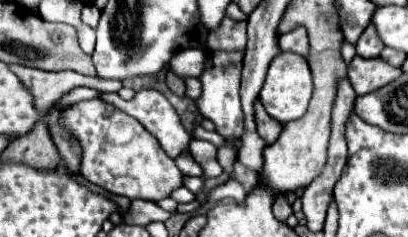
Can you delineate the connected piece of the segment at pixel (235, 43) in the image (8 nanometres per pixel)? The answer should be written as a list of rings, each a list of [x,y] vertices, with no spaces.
[[[225,17],[219,27],[209,33],[209,49],[215,51],[241,51],[247,43],[247,21],[233,21]]]

